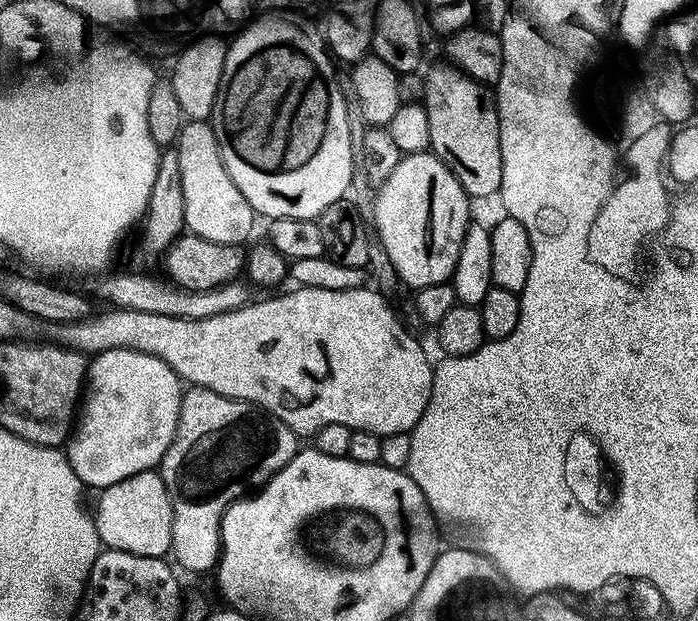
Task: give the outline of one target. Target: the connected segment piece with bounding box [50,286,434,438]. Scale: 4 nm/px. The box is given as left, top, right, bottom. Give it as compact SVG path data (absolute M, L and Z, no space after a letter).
M296 286L293 289L285 296L272 296L257 304L249 302L238 310L201 320L170 318L166 314L146 314L129 308L97 311L85 320L51 325L51 339L85 354L115 348L148 352L170 365L181 381L259 404L301 437L311 437L330 422L342 422L342 426L366 430L381 438L399 432L411 433L426 410L426 402L430 402L434 364L428 361L423 346L408 333L407 326L396 317L395 310L388 305L389 297L372 286L342 290Z

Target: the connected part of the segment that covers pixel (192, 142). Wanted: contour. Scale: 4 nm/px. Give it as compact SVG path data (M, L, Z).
M188 120L177 138L174 149L181 167L182 191L185 194L185 218L187 231L210 242L243 245L252 228L254 213L250 202L234 186L234 178L222 162L218 150L218 138L208 120Z

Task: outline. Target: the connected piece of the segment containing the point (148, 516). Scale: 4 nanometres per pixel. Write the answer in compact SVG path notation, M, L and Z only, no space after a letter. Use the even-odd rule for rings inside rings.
M159 471L139 472L130 478L122 478L122 482L114 482L114 486L103 489L99 493L94 507L96 529L100 535L101 545L105 549L122 550L126 554L139 556L167 557L172 551L172 503L166 490L166 482L162 482Z

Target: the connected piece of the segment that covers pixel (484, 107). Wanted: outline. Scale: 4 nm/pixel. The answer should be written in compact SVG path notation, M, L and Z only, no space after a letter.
M441 62L424 76L422 103L430 118L429 149L458 178L470 198L495 197L502 186L502 148L499 145L499 110L489 85Z

